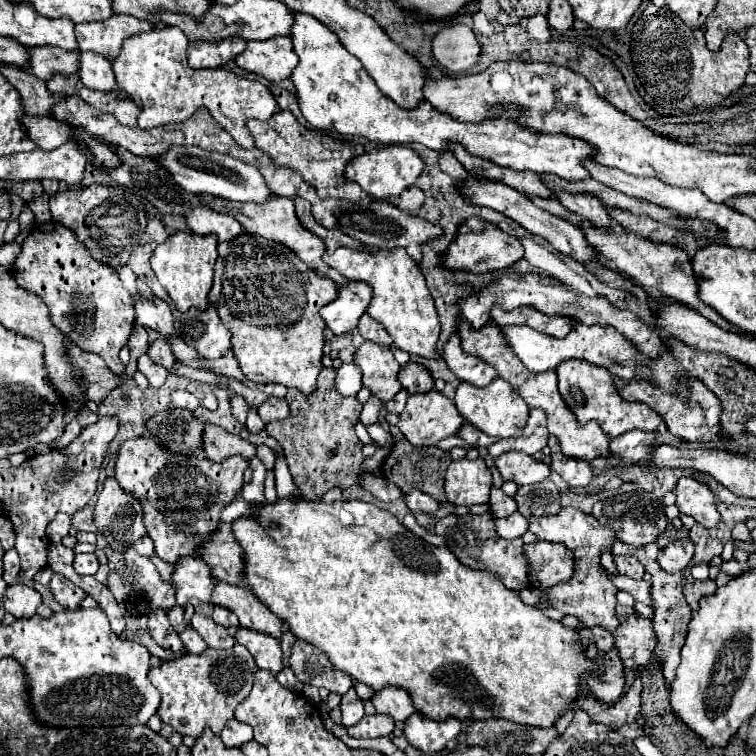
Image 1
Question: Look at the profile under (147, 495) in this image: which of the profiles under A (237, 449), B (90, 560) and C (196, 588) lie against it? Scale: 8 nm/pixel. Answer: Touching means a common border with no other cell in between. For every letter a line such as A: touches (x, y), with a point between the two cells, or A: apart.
A: touches (225, 459)
B: apart
C: touches (181, 557)

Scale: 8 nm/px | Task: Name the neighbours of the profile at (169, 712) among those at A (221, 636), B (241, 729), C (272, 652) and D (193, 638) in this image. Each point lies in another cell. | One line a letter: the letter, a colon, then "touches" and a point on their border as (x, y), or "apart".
A: touches (221, 648)
B: touches (225, 725)
C: touches (249, 652)
D: touches (194, 653)

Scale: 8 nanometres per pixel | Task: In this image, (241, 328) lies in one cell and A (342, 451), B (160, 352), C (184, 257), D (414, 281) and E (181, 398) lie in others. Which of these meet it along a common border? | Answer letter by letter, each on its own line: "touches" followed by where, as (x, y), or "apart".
A: touches (302, 392)
B: apart
C: touches (213, 274)
D: touches (370, 287)
E: apart

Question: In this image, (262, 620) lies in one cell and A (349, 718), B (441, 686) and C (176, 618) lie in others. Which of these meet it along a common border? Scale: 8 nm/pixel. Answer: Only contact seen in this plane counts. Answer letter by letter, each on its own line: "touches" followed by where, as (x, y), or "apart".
A: apart
B: touches (266, 606)
C: apart

